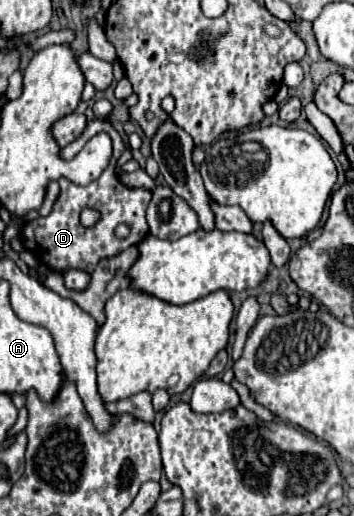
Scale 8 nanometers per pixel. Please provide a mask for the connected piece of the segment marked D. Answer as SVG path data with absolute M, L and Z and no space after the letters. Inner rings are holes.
M94 119L86 125L84 133L74 139L72 143L68 143L66 147L60 149L60 157L62 159L72 159L94 135L106 131L110 135L113 143L112 157L109 161L106 171L88 187L80 187L74 185L72 181L60 177L60 195L52 207L52 211L46 217L38 217L34 221L28 221L22 225L20 231L20 239L24 243L24 247L34 253L34 257L40 261L40 265L46 265L52 271L64 273L68 269L78 269L84 273L92 273L98 265L98 261L108 259L118 255L120 251L138 245L146 235L148 235L148 225L146 225L146 207L152 199L152 193L148 189L132 189L126 187L120 177L116 175L115 165L120 158L122 152L126 149L122 137L118 135L118 131L110 125L110 121L106 119ZM84 207L96 209L100 213L100 221L94 227L82 227L80 223L80 211ZM118 223L128 223L130 225L130 237L128 239L118 239L114 235L114 229Z

